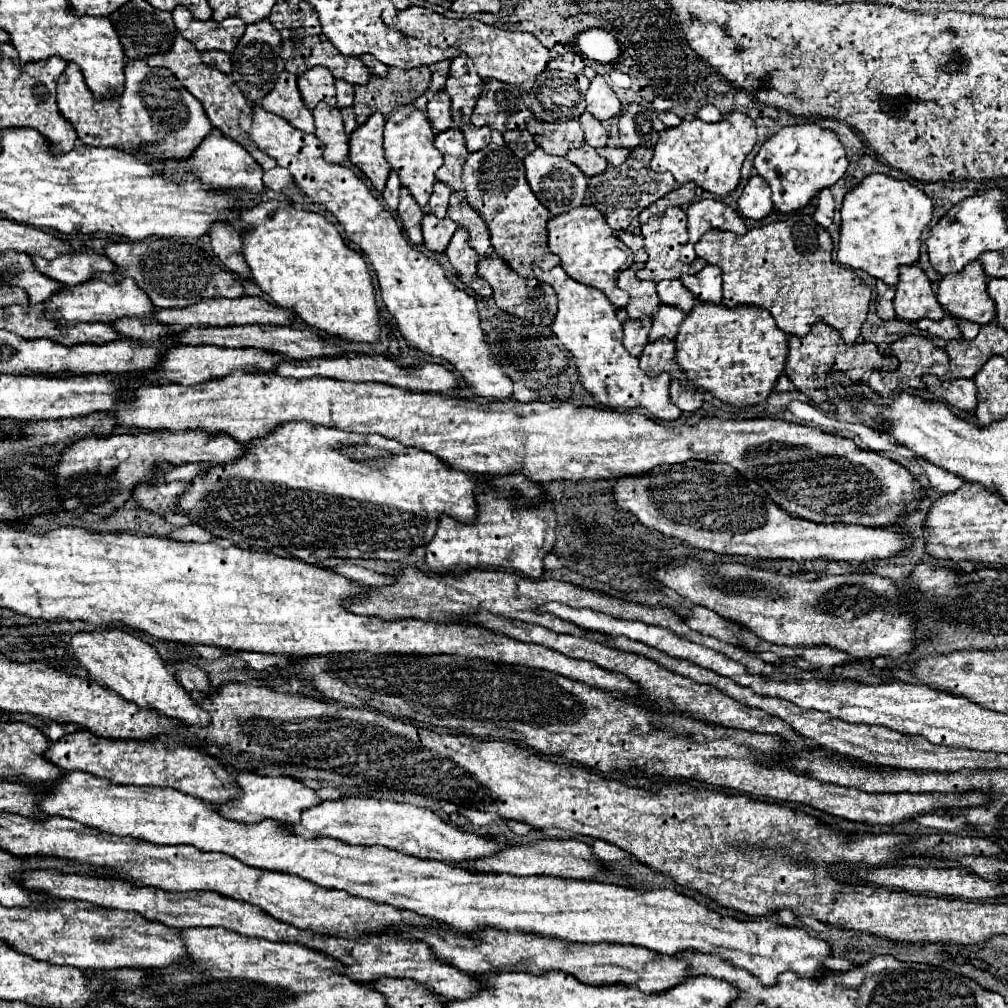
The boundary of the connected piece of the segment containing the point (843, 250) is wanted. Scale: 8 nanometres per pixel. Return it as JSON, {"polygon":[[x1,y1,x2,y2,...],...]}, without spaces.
{"polygon":[[870,174,852,192,844,196,842,228,838,244,838,262,852,270,864,270,888,286,898,284,898,268,902,264,916,264,920,258,920,236,932,220,932,200,906,180,894,180,884,174]]}

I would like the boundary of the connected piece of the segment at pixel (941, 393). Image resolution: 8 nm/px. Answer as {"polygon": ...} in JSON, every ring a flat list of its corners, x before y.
{"polygon":[[928,374,922,380,926,388,936,396,936,400,950,404,962,412,972,412,978,404,976,398,976,386,972,380,952,380,952,382,942,382,940,378]]}

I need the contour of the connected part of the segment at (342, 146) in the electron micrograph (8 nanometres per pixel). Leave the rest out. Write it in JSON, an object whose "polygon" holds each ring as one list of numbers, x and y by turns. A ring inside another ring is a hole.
{"polygon":[[320,102,320,106,316,106,312,114,316,122,316,136,326,146,326,152,324,152,326,162,342,164,348,156,348,136,344,132,340,110]]}

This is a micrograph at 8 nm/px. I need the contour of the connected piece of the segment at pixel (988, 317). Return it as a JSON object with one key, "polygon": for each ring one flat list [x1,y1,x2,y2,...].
{"polygon":[[970,262,960,274,948,274,938,284,938,302,952,316,990,324,996,318,994,300,986,292,988,276,978,262]]}

